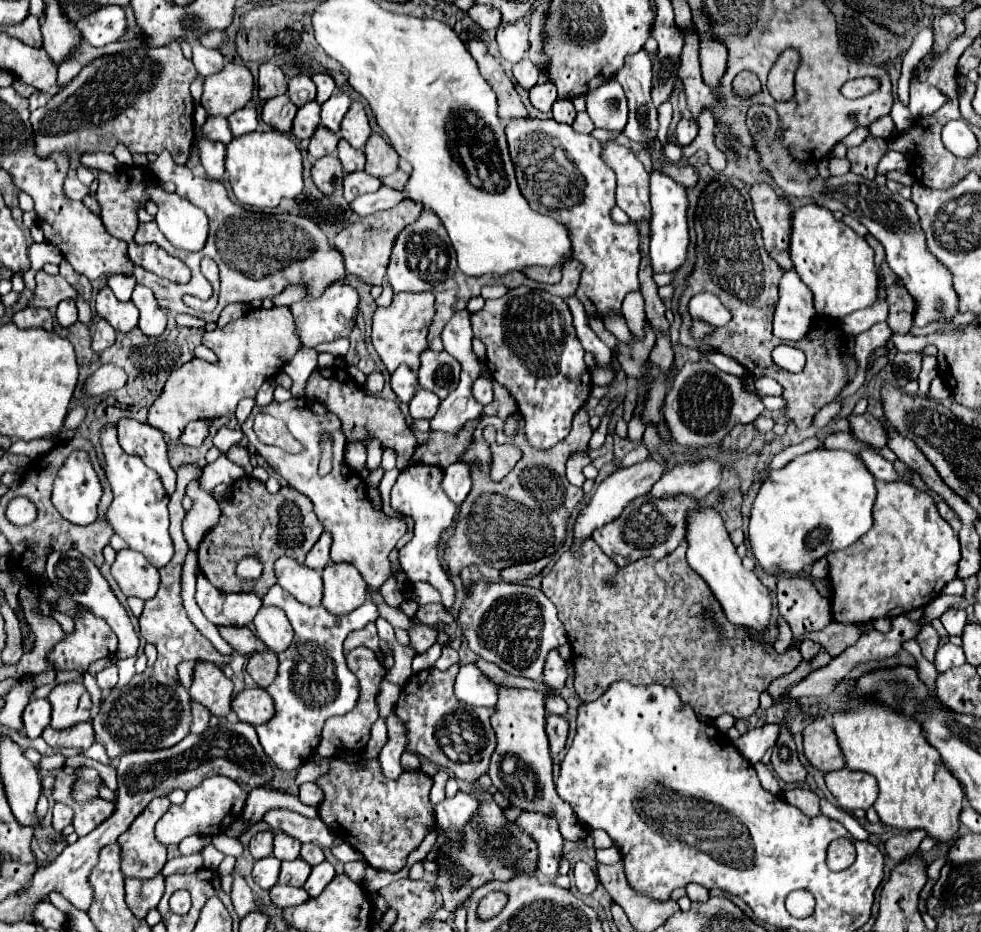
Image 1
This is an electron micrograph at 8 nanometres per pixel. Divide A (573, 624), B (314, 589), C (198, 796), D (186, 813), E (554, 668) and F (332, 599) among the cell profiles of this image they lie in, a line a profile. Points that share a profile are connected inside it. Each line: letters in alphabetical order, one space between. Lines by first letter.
A
B
C D
E
F

